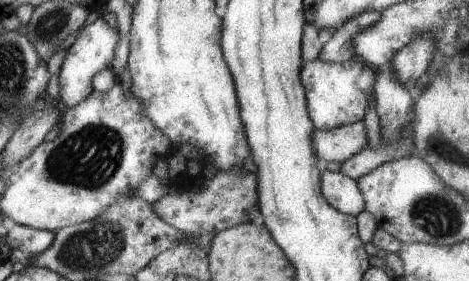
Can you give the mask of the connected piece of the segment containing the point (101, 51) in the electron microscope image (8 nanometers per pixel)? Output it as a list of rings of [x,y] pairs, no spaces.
[[[103,16],[86,26],[77,35],[75,42],[67,49],[60,72],[58,73],[59,99],[58,102],[65,109],[73,108],[86,99],[92,88],[94,74],[110,67],[115,49],[119,42],[119,32],[111,28]]]

